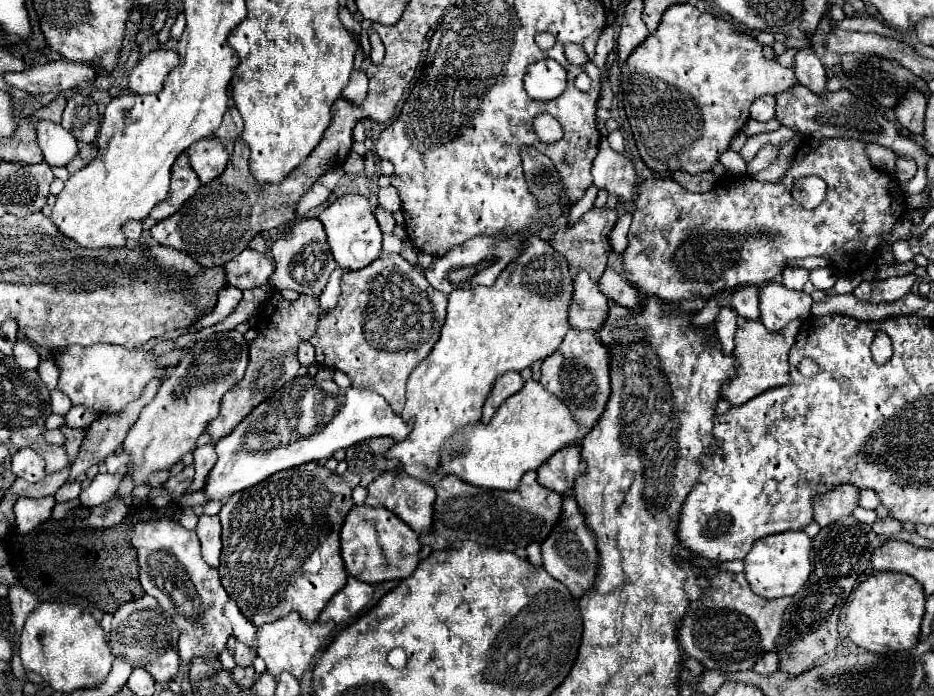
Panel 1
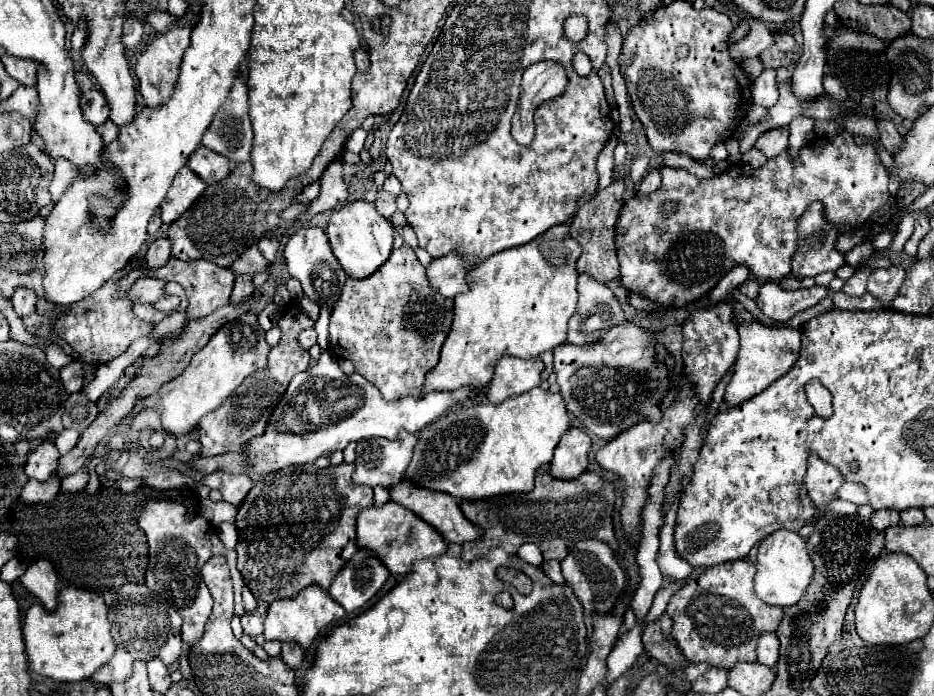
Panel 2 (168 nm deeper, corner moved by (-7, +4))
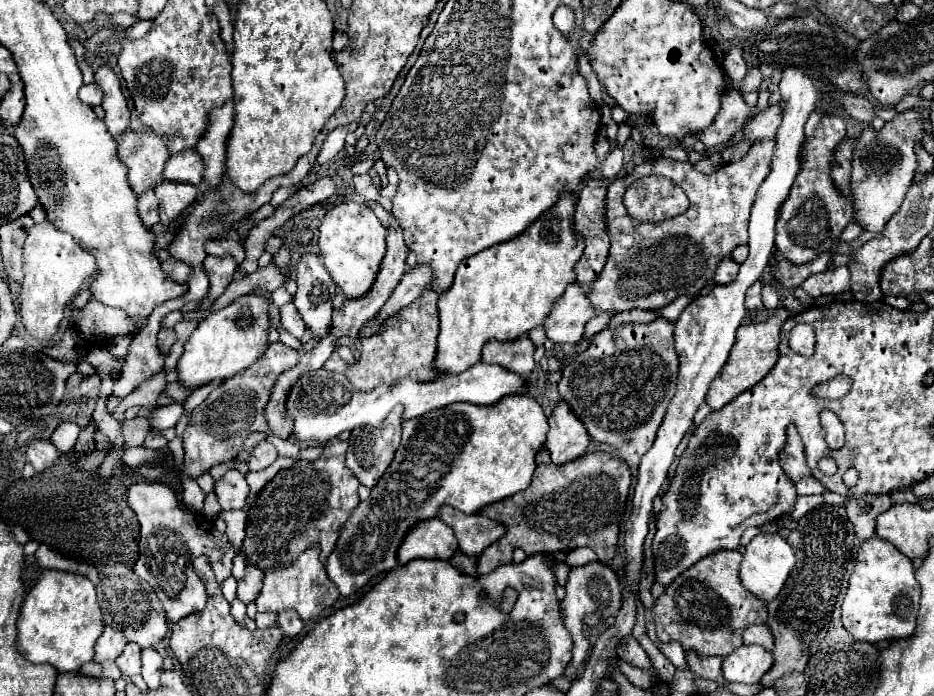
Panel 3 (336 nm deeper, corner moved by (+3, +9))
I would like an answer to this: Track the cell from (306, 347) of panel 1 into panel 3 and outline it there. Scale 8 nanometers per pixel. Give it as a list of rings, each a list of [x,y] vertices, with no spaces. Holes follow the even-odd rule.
[[[292,301],[280,307],[280,323],[282,323],[284,329],[286,329],[288,333],[292,333],[296,339],[300,339],[300,337],[304,335],[304,331],[306,331],[304,321],[300,319],[300,313],[296,311],[296,307],[294,307]]]

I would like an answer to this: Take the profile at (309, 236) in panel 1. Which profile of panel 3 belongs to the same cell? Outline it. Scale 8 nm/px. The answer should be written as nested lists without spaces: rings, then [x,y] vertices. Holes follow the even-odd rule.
[[[304,255],[296,267],[298,293],[294,305],[302,315],[306,329],[314,337],[328,335],[332,327],[332,301],[336,297],[336,285],[332,283],[326,267],[320,263],[320,255]]]

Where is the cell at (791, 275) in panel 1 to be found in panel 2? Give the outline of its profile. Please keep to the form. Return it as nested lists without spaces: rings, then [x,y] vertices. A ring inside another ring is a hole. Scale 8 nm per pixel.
[[[812,202],[798,222],[800,240],[792,258],[792,274],[796,278],[818,276],[828,270],[838,270],[846,264],[844,254],[834,250],[838,234],[822,220],[822,204]]]

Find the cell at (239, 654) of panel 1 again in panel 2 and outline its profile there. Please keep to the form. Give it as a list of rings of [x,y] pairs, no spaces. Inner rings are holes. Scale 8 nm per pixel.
[[[258,602],[258,610],[254,614],[242,614],[240,618],[244,634],[250,638],[260,636],[264,632],[264,618],[266,618],[266,604]]]

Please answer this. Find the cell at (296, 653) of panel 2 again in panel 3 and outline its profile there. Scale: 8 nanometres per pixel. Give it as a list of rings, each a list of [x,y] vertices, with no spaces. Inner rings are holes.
[[[286,609],[286,611],[278,613],[278,627],[284,631],[286,637],[296,637],[302,631],[304,623],[300,621],[300,615],[296,611]]]

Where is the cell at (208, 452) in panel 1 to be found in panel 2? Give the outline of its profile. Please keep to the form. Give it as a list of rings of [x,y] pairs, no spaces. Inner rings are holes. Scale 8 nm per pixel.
[[[214,470],[212,474],[206,474],[200,484],[208,486],[210,490],[216,488],[222,492],[224,500],[238,506],[242,502],[242,496],[246,496],[246,492],[254,486],[254,482],[244,476],[244,474],[230,474],[226,470]]]

